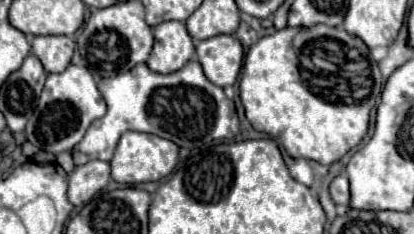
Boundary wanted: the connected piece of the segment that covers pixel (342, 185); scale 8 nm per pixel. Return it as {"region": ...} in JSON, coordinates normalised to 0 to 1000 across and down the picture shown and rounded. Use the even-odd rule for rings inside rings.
{"region":[[[821,744],[802,769],[797,786],[797,838],[812,872],[826,872],[826,880],[841,880],[845,872],[845,778],[841,778],[841,752],[836,744]]]}

